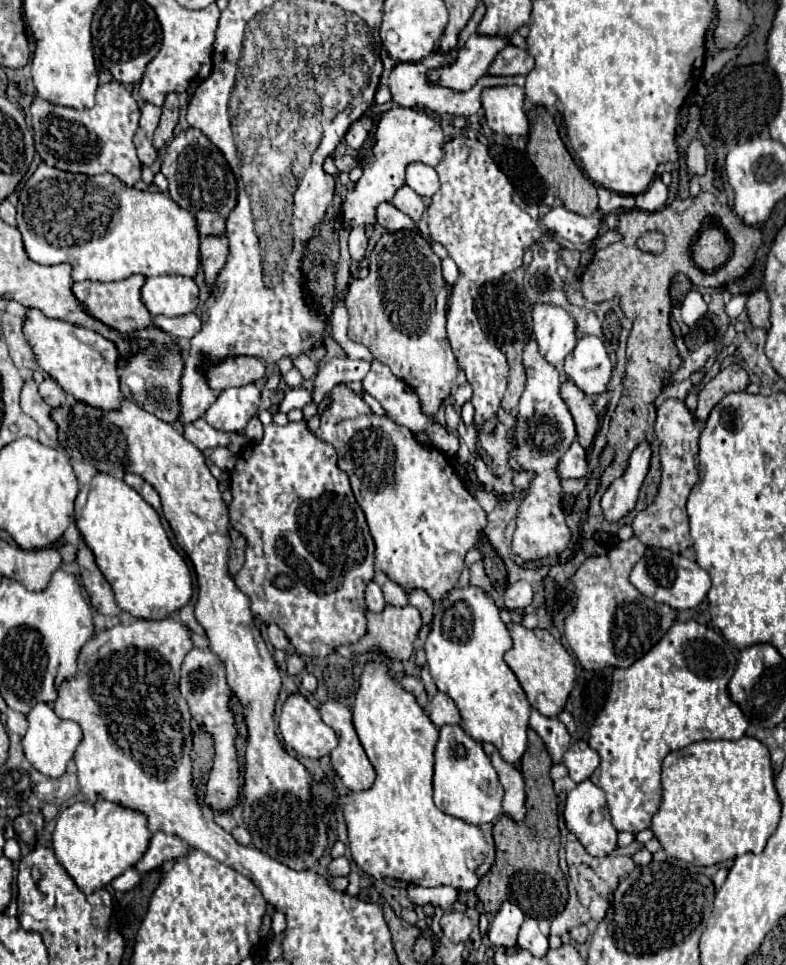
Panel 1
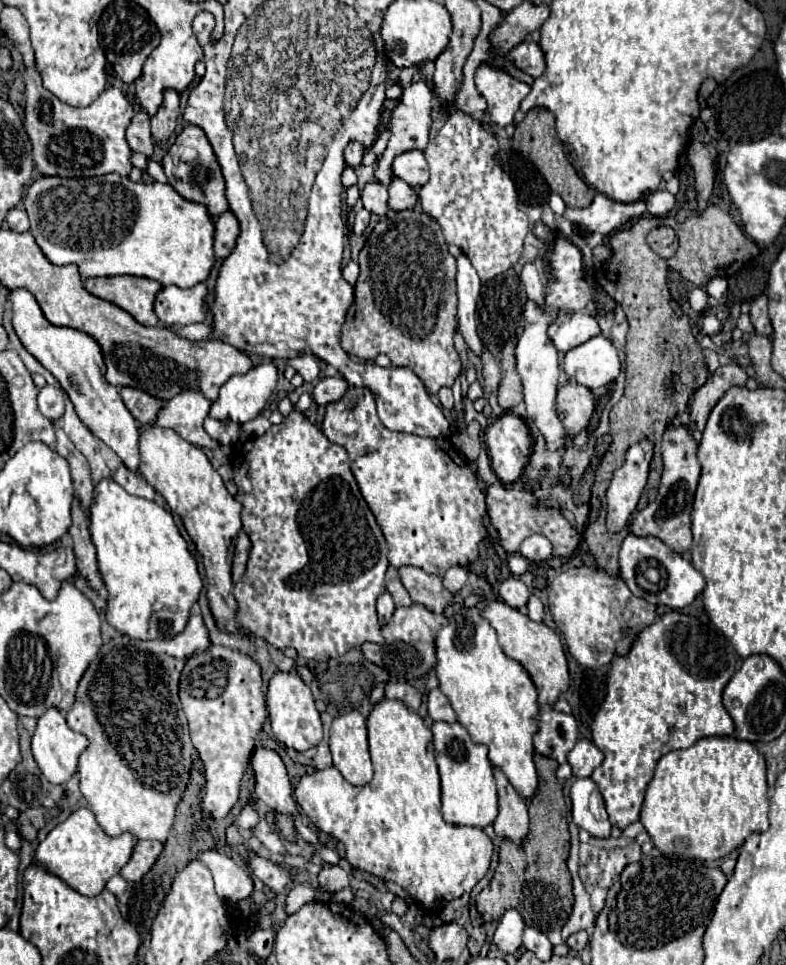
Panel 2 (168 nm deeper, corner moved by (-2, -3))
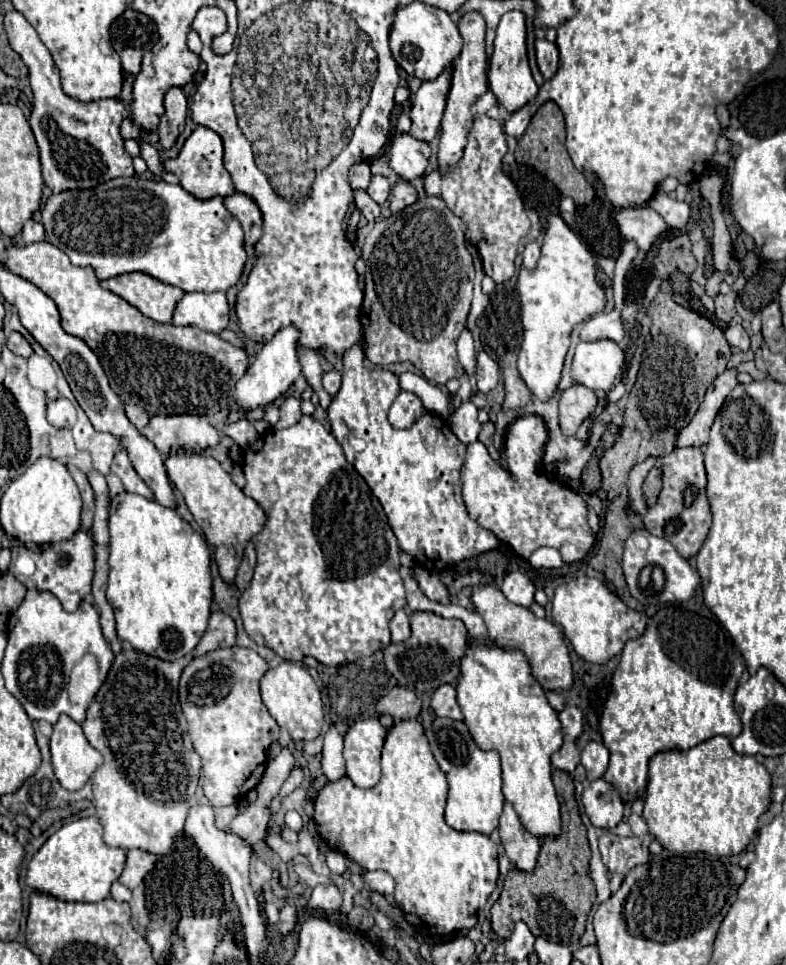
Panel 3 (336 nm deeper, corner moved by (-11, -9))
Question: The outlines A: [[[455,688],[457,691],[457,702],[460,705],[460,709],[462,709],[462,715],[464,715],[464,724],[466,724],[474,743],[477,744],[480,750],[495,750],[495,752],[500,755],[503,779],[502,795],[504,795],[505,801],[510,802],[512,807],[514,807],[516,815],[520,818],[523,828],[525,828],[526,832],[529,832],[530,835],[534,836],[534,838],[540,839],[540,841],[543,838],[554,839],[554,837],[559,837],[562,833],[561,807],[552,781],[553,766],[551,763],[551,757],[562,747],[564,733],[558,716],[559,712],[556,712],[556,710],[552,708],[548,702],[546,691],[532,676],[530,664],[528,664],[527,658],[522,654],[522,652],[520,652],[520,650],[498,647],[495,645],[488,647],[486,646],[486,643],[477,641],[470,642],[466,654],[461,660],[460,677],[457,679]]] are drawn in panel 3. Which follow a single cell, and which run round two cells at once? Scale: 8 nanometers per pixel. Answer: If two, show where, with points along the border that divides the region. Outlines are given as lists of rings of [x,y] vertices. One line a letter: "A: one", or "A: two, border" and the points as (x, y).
A: one

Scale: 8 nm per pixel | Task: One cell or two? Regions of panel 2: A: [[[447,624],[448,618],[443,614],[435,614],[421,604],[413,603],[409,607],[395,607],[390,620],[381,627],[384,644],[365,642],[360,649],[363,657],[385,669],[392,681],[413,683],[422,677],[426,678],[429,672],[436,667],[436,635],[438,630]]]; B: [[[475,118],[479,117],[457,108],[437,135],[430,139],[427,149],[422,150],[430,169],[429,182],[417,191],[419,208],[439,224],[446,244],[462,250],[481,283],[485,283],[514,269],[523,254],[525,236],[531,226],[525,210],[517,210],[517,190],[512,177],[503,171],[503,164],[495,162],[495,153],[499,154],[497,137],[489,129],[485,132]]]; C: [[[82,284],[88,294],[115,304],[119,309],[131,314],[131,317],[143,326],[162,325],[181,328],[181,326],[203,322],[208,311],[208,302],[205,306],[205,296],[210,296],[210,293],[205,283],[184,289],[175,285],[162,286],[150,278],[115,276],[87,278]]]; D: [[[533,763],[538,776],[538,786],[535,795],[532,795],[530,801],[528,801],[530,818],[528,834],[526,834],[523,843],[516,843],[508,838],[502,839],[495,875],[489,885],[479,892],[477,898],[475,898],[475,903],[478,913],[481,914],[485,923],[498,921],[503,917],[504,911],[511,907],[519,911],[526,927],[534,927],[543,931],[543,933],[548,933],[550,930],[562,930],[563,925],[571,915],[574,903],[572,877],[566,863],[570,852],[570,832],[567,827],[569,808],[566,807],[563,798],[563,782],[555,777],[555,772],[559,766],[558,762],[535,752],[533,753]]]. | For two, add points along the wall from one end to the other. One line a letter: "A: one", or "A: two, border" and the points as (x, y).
A: one
B: one
C: two, border (162, 286), (156, 292), (153, 300), (153, 310), (160, 324)
D: one

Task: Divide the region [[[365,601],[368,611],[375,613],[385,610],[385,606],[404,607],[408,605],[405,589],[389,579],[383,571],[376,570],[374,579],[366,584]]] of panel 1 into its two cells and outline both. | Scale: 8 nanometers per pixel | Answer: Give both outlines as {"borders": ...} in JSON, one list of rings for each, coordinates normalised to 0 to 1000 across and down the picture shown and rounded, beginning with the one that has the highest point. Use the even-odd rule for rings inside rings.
{"borders":[[[[478,591],[473,602],[477,602],[485,608],[492,627],[500,627],[501,629],[519,627],[519,619],[515,610],[511,610],[506,604],[501,604],[499,600],[495,600],[487,592]]],[[[473,601],[466,605],[464,623],[468,633],[477,635],[489,633],[490,628],[492,628],[485,608]]]]}

